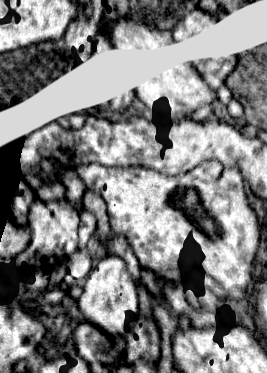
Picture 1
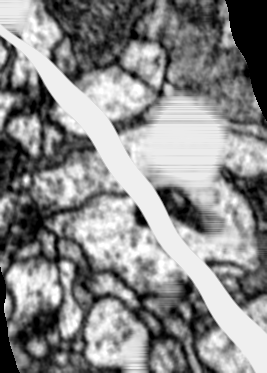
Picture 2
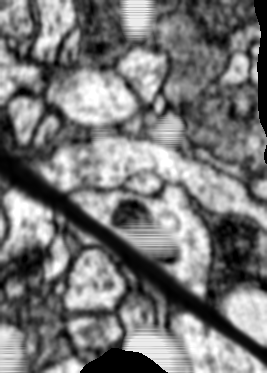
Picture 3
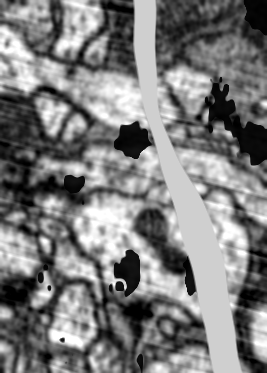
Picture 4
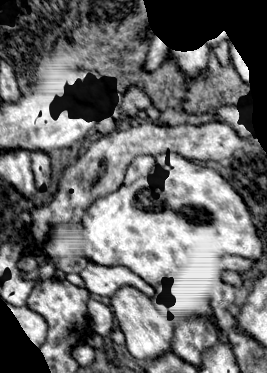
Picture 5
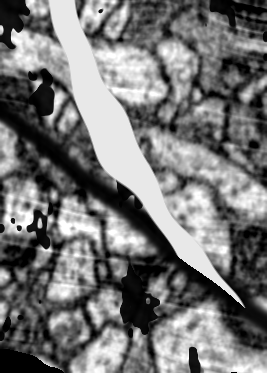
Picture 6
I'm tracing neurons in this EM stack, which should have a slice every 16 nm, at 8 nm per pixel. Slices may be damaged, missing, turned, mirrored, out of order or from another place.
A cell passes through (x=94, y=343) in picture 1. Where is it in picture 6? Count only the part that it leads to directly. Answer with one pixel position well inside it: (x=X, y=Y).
(x=67, y=325)

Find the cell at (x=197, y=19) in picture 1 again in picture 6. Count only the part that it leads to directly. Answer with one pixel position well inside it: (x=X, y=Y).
(x=181, y=63)

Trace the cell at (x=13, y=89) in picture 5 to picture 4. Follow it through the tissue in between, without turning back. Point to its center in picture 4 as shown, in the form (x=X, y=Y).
(x=94, y=57)

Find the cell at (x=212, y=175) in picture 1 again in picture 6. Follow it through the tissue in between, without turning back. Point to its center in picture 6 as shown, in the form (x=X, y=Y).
(x=165, y=182)

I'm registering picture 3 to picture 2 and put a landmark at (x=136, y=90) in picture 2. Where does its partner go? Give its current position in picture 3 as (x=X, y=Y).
(x=125, y=99)

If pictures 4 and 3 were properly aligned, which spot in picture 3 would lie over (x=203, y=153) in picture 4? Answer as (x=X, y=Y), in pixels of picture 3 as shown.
(x=155, y=145)

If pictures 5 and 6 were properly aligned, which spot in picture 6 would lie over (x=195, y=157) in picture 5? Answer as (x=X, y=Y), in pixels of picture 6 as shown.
(x=225, y=204)

